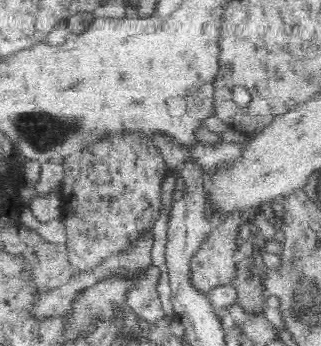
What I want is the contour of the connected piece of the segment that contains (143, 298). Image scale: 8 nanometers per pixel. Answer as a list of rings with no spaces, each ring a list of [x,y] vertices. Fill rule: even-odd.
[[[151,265],[141,282],[137,282],[137,288],[129,292],[128,307],[139,316],[141,322],[147,324],[165,324],[167,312],[161,308],[161,298],[157,291],[159,268]]]

